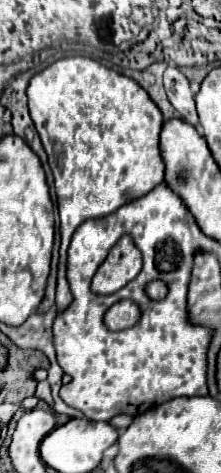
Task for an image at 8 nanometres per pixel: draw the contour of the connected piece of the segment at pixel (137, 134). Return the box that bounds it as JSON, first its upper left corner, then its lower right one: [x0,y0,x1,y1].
[27,56,165,312]

